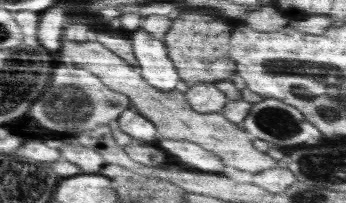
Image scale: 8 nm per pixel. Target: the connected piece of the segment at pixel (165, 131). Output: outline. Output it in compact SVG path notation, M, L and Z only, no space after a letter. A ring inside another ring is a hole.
M64 41L64 51L60 51L60 53L62 53L60 55L62 63L88 67L88 71L92 71L94 75L100 75L100 79L104 79L104 83L108 83L108 87L116 87L116 91L128 95L128 99L140 109L140 115L156 125L160 138L192 141L212 155L218 155L224 165L232 165L240 171L250 171L250 175L276 167L276 159L272 159L266 153L256 151L252 147L252 141L248 139L251 137L249 133L240 131L234 123L226 121L219 112L197 113L188 105L185 95L177 90L162 92L160 89L160 91L156 91L154 87L144 83L138 67L128 65L124 59L120 59L118 55L108 51L104 45L100 45L96 41L84 41L84 43Z

